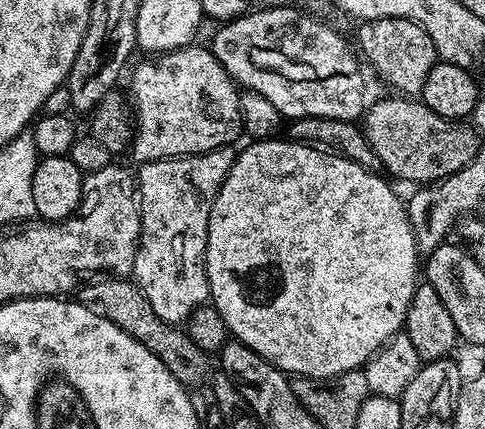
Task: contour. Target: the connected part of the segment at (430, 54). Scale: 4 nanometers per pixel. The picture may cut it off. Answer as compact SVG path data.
M380 18L378 21L368 21L366 23L359 23L358 27L358 44L356 40L356 48L359 53L364 57L366 55L365 63L369 65L371 64L374 67L374 72L379 76L380 79L383 80L384 83L387 84L390 88L395 88L395 93L401 94L406 98L418 98L421 97L422 91L424 90L424 82L428 82L428 74L432 74L432 70L434 69L435 64L439 63L439 56L437 54L436 46L433 45L432 38L428 36L428 34L421 28L421 26L416 21L406 20L404 18Z

